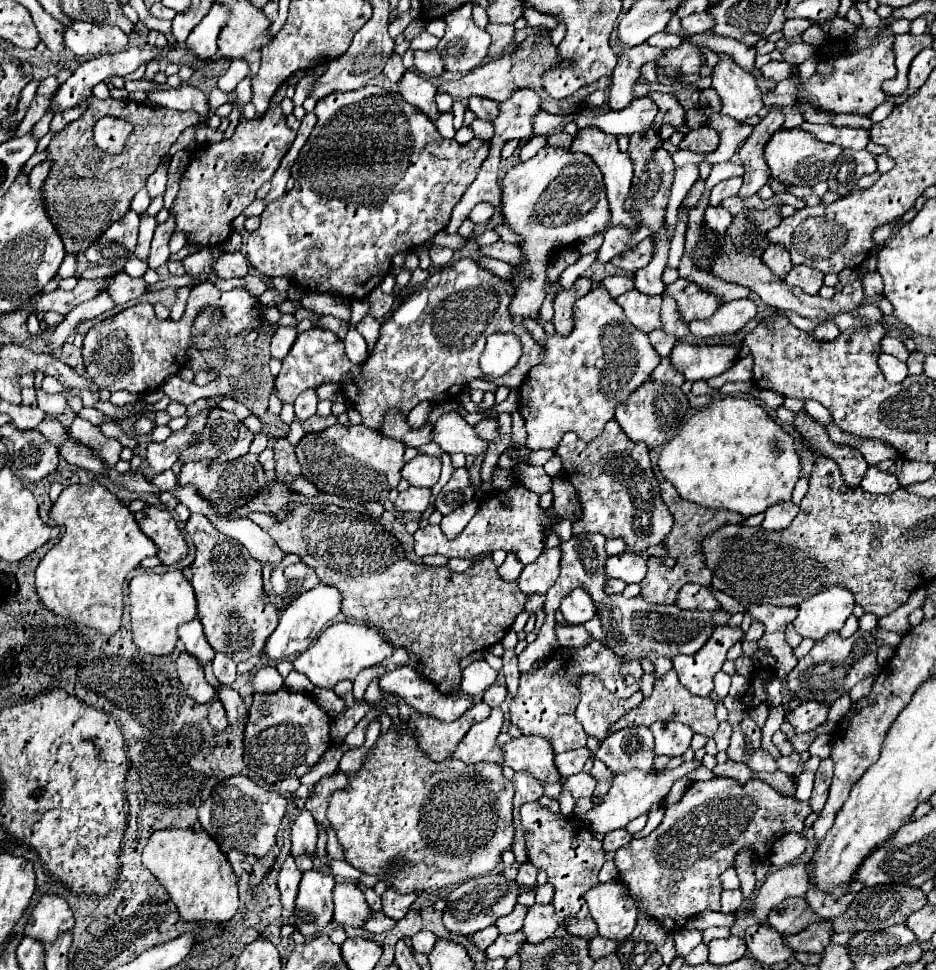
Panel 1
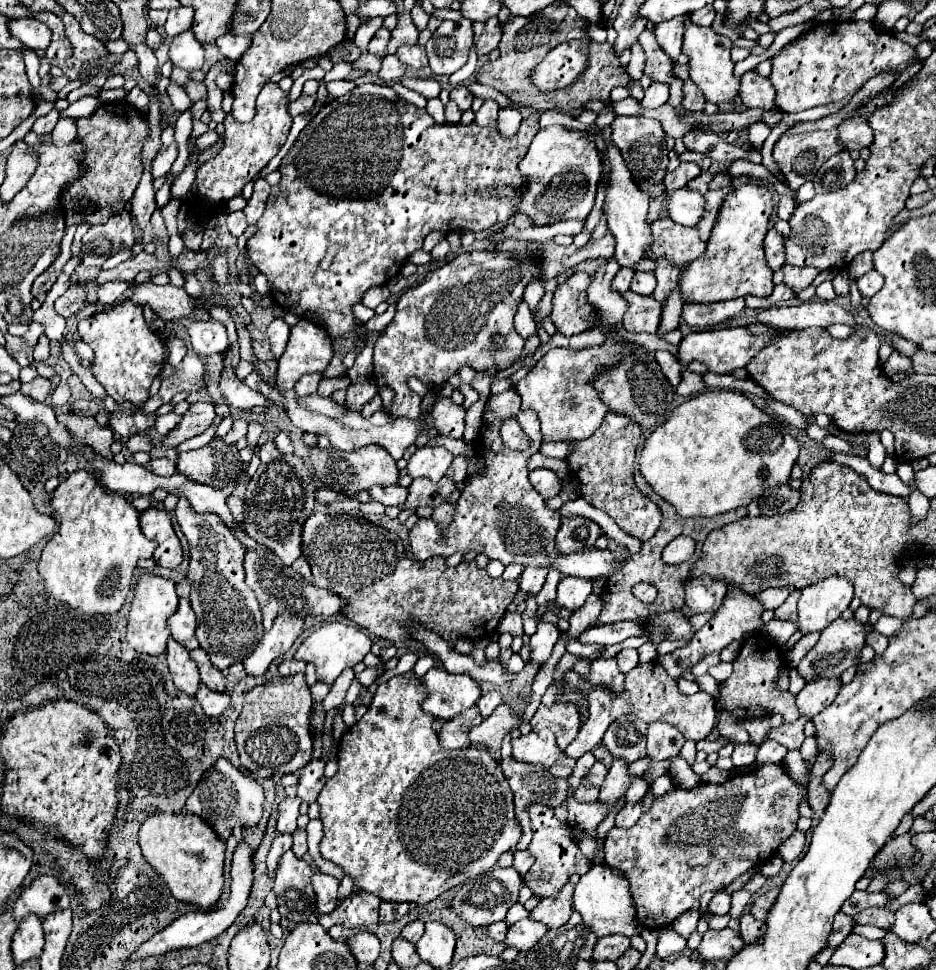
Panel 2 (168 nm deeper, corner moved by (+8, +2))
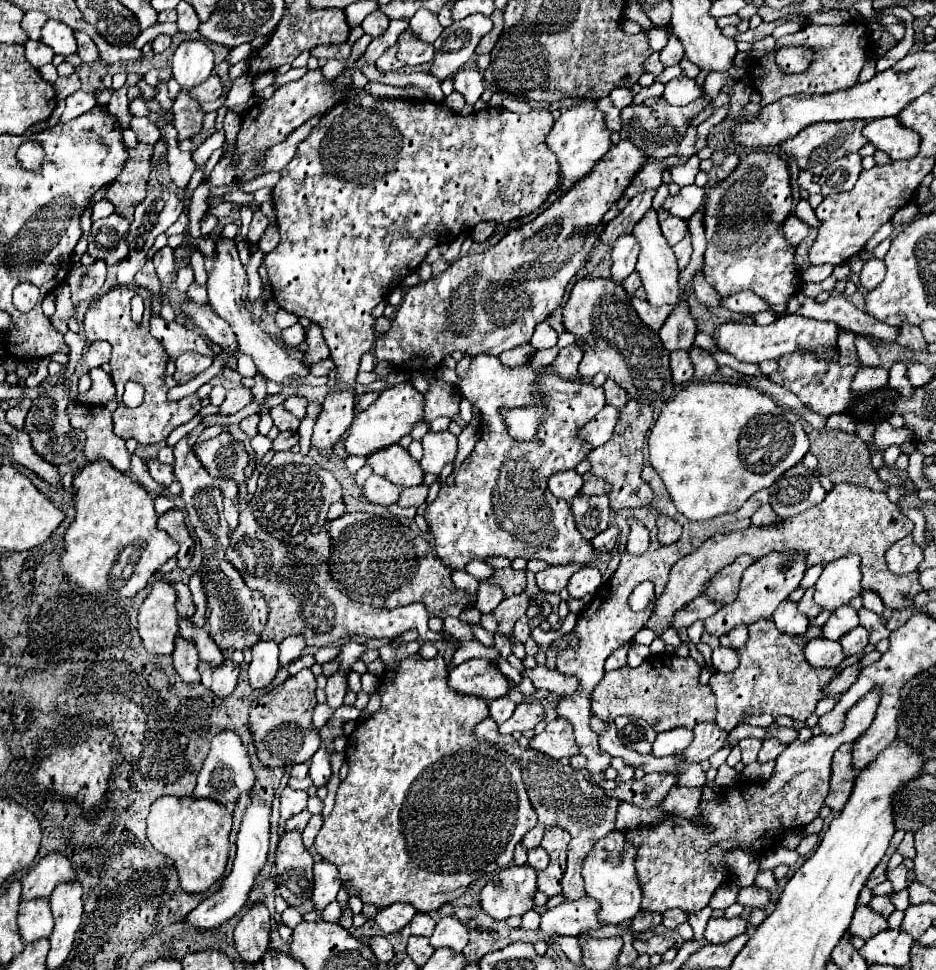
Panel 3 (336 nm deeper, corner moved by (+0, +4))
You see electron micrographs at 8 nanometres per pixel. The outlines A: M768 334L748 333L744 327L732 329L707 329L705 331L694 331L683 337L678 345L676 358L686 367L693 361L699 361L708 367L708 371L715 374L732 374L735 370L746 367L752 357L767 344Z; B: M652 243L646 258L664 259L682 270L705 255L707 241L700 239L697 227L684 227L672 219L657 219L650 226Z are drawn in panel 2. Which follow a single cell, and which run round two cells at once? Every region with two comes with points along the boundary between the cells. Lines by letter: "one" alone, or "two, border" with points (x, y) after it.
A: one
B: one

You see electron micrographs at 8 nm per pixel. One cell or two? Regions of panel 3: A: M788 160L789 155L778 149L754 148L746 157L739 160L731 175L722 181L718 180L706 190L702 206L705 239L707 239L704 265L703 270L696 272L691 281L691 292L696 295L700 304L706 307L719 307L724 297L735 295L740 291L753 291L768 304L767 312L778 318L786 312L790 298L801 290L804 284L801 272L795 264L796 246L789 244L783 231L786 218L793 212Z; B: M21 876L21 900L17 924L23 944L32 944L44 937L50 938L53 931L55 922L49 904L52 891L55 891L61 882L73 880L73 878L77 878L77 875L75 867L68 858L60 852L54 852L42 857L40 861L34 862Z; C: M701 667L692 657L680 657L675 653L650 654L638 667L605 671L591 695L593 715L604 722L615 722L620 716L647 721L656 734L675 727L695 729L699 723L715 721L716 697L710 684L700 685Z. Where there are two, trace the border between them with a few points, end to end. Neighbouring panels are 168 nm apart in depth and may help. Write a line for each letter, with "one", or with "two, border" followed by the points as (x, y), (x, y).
A: two, border (703, 270), (703, 277), (721, 298)
B: two, border (48, 898), (37, 897), (35, 899), (21, 900)
C: one

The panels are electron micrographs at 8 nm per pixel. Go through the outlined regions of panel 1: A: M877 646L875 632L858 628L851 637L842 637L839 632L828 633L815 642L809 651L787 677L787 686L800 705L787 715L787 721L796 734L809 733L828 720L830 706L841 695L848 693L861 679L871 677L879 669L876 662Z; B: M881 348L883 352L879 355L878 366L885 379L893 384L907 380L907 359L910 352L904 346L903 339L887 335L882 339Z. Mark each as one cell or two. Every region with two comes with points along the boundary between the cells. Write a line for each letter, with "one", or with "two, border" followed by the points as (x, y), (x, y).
A: two, border (801, 703), (804, 700), (819, 699), (830, 704)
B: two, border (882, 352), (893, 354), (906, 362)

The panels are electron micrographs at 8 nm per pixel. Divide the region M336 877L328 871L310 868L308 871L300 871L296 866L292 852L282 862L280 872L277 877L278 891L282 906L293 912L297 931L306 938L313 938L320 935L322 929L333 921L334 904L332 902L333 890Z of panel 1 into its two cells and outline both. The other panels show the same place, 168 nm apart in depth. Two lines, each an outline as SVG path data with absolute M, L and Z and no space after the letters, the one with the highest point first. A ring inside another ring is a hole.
M292 852L282 862L280 872L277 877L278 891L282 906L288 911L294 912L294 903L298 895L298 884L302 880L303 871L296 866Z
M310 868L303 872L293 917L298 925L296 930L304 937L319 936L322 929L333 921L332 896L336 881L336 877L328 871Z

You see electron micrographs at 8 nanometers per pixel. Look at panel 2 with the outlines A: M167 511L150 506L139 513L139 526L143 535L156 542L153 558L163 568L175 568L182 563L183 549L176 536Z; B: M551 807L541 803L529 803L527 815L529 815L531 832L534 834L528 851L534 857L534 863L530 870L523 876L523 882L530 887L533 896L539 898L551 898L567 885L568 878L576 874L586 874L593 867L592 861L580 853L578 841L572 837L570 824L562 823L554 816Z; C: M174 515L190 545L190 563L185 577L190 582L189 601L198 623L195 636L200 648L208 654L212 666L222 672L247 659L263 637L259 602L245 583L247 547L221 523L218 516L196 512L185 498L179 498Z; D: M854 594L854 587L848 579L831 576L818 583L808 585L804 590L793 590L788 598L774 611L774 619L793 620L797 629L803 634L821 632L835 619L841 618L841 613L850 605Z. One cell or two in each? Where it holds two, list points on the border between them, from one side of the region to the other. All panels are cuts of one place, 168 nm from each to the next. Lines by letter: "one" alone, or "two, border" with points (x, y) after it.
A: one
B: one
C: one
D: two, border (801, 590), (796, 603), (796, 618), (794, 621)

